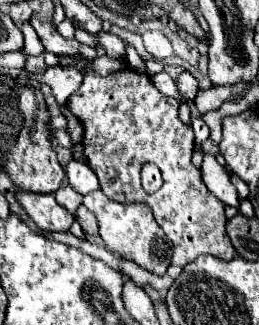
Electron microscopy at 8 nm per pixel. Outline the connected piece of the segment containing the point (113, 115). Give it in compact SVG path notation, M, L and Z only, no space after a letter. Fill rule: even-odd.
M59 55L59 65L61 67L75 67L83 73L83 83L81 87L67 99L67 109L81 121L83 125L83 157L85 163L95 171L95 175L101 181L101 191L115 199L115 201L145 201L151 209L153 215L157 217L157 223L161 229L167 233L167 237L173 241L173 255L171 255L171 265L187 265L199 255L213 255L217 259L233 259L235 249L225 233L225 213L223 213L223 203L205 187L201 179L201 171L191 163L193 155L193 131L191 127L183 125L181 119L177 117L177 107L179 101L173 97L165 97L149 79L145 73L137 71L117 71L109 73L107 77L101 77L99 73L91 71L89 59L83 59L81 55ZM143 163L155 163L161 169L163 185L155 193L145 193L141 183L139 183L139 169Z

